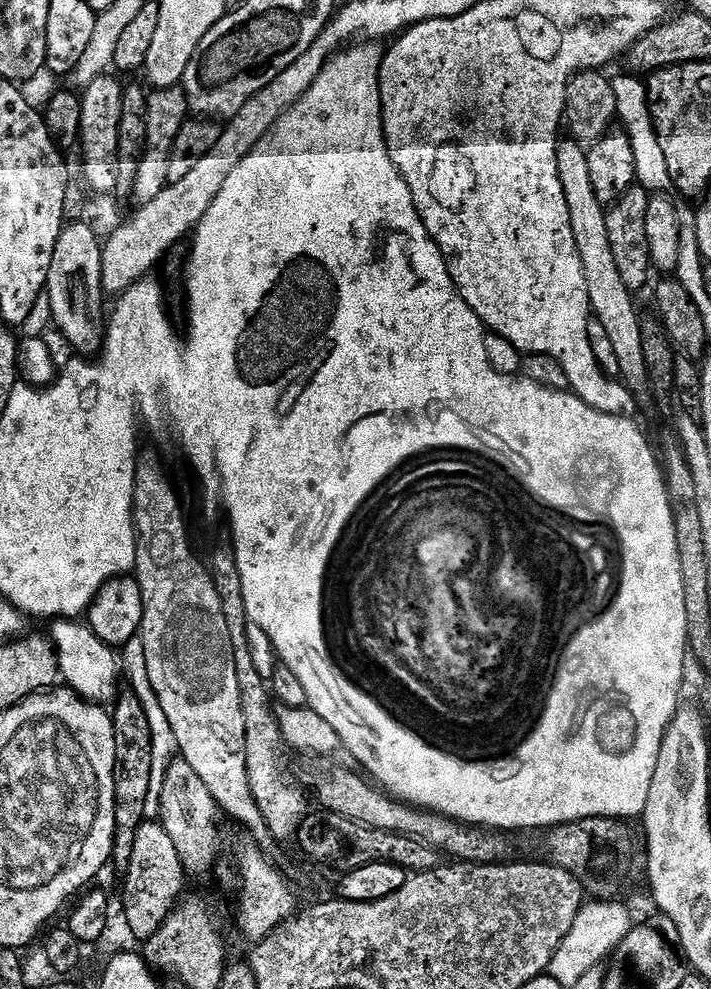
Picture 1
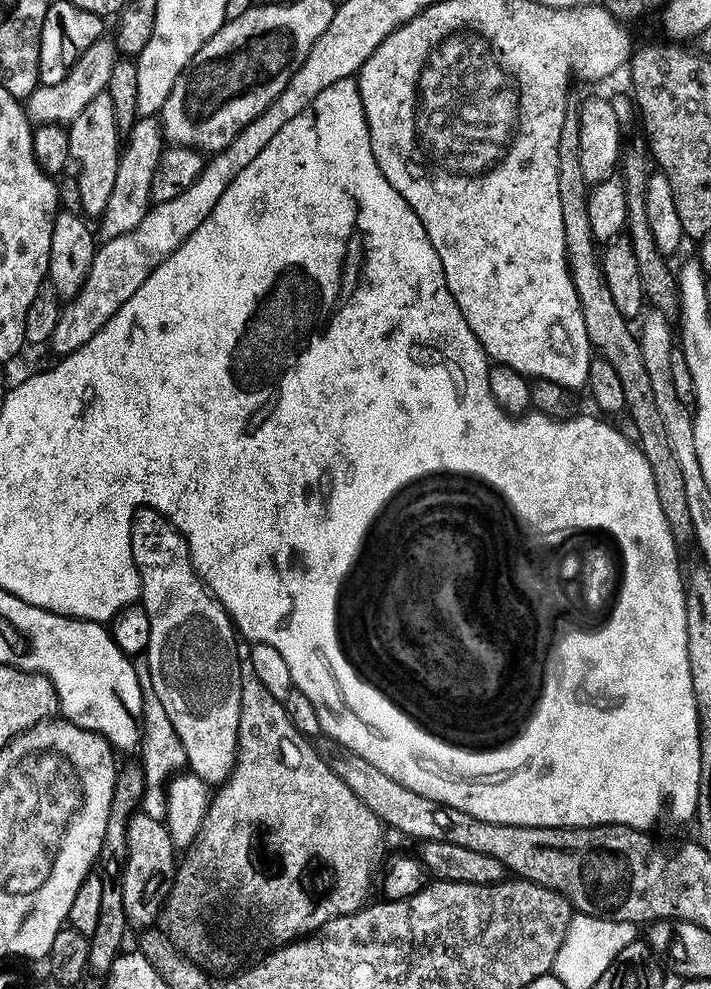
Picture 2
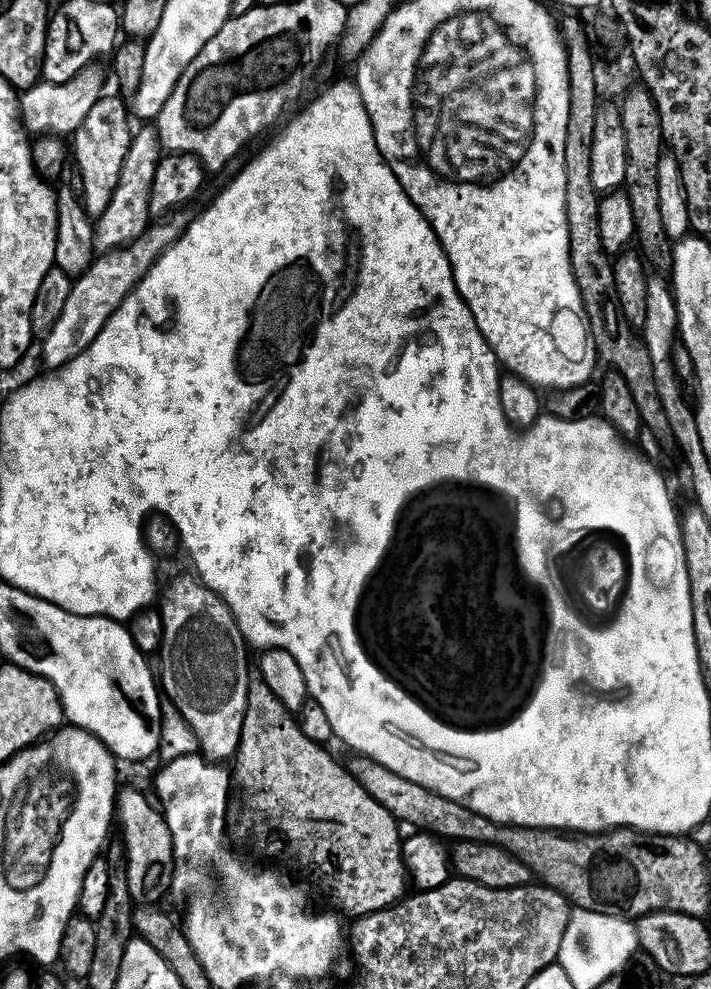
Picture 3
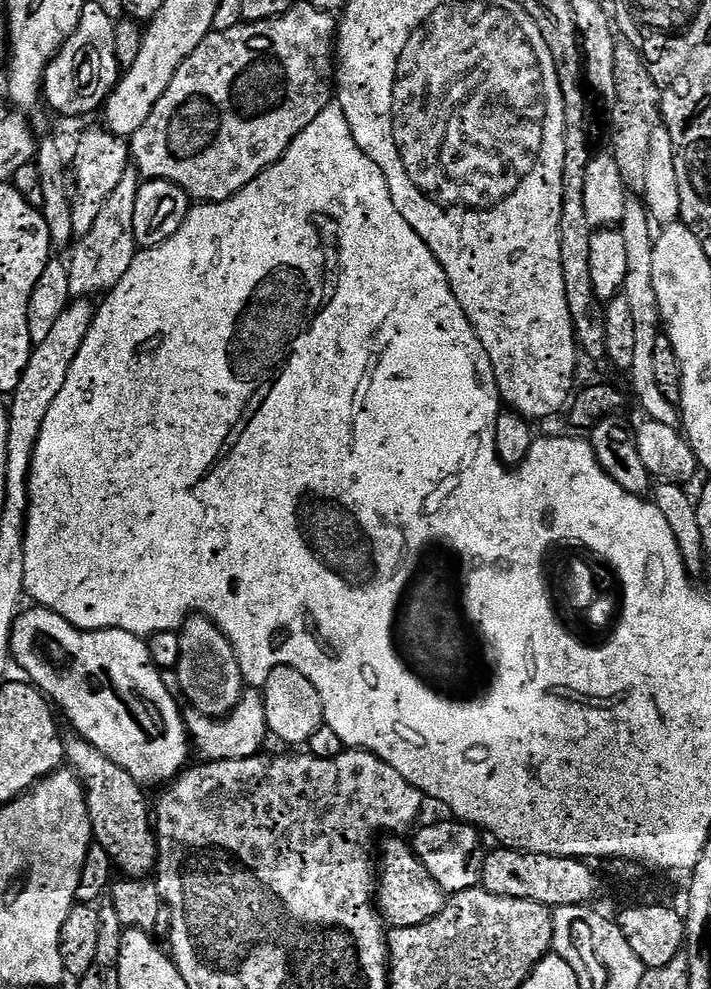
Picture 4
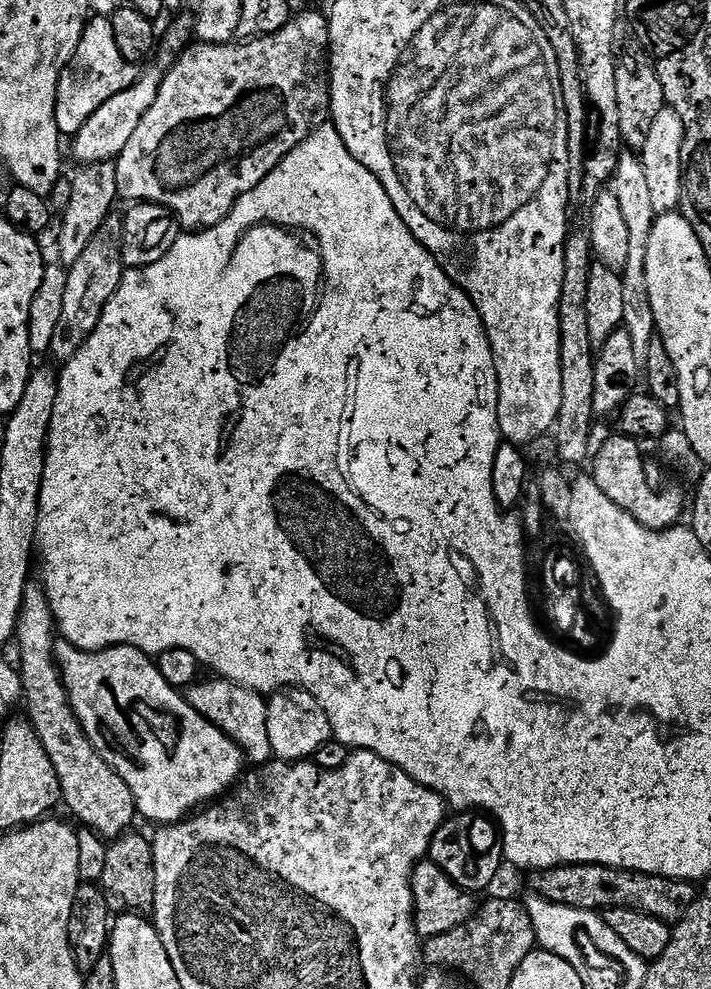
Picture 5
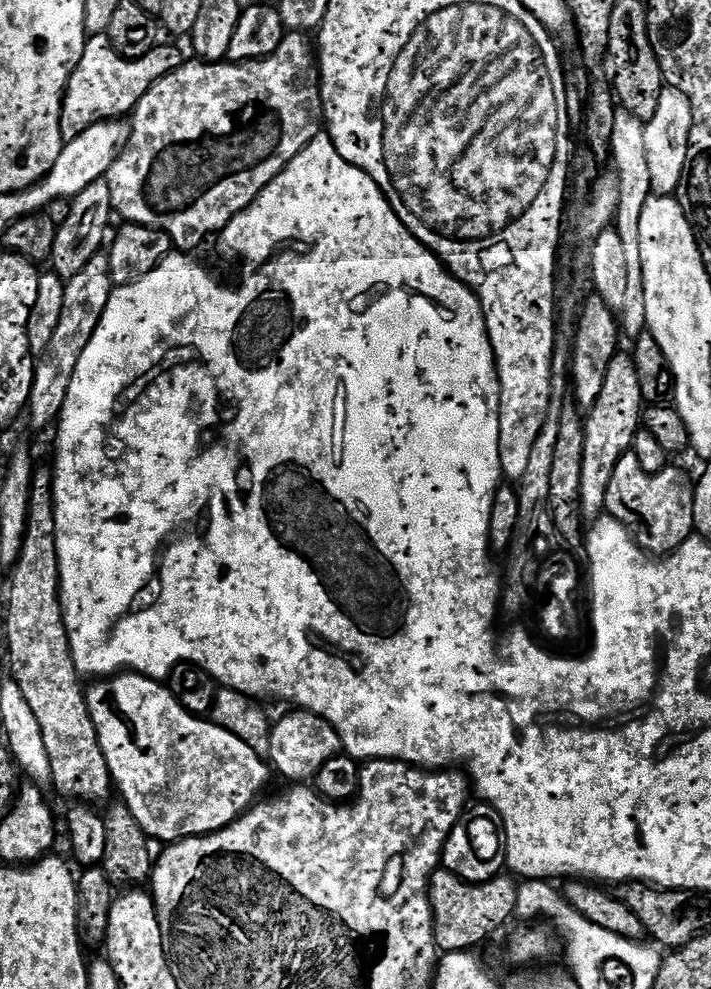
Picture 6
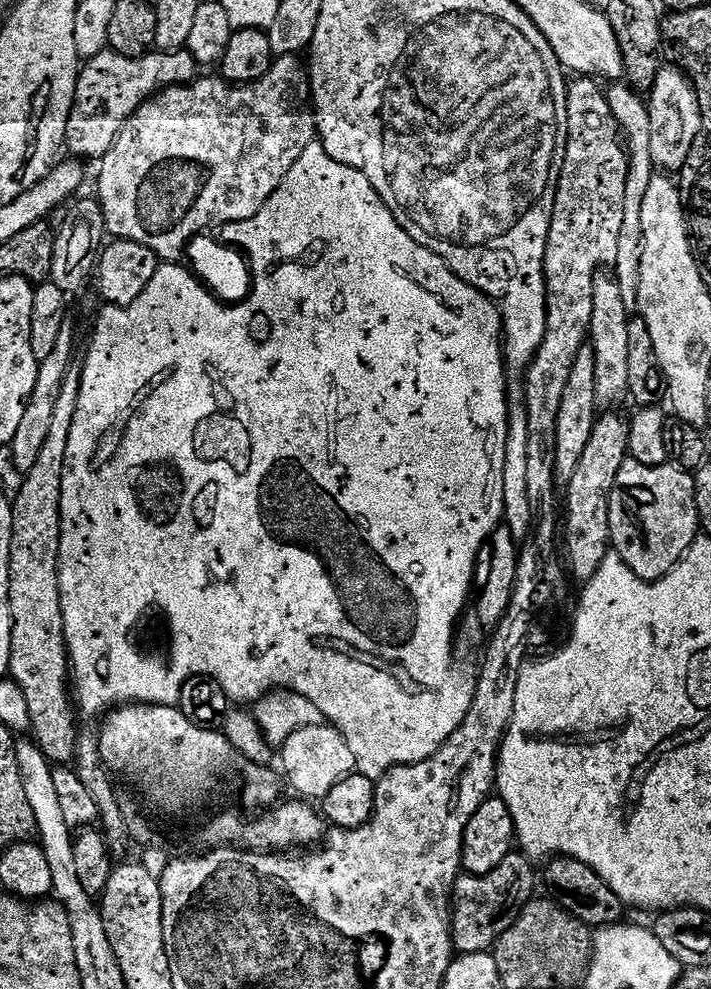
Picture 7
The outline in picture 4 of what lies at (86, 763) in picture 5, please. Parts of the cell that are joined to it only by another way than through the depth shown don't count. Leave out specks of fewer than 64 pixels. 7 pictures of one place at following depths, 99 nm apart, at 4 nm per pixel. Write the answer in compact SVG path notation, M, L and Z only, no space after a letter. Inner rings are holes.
M75 738L64 744L64 755L67 763L72 763L72 768L77 772L79 783L84 789L86 801L88 803L88 817L92 823L92 835L95 843L101 844L106 850L106 854L110 854L113 865L117 869L120 868L125 877L128 878L148 878L153 875L158 859L156 851L156 834L154 831L153 821L150 819L150 810L148 814L148 804L144 801L141 785L136 780L126 774L126 770L122 770L115 762L106 759L101 752L88 743L83 738Z

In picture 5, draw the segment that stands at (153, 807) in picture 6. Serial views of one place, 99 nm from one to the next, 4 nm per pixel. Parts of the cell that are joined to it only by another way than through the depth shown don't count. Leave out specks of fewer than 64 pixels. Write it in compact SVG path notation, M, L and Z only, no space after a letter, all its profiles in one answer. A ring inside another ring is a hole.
M63 638L57 639L54 651L56 664L60 668L60 677L68 692L68 701L78 718L78 722L83 726L88 741L96 747L101 758L122 777L126 786L130 786L130 794L134 794L137 813L143 819L145 816L146 819L153 820L156 826L179 824L181 820L193 815L201 806L207 805L209 802L219 801L239 781L242 769L245 767L243 764L246 764L246 757L240 751L240 747L225 732L218 730L218 726L214 726L209 720L202 718L202 714L198 714L189 706L187 699L177 689L172 688L170 682L166 682L166 678L162 678L157 661L153 657L146 655L142 650L131 648L125 644L104 648L101 652L83 652L81 648L75 648Z

